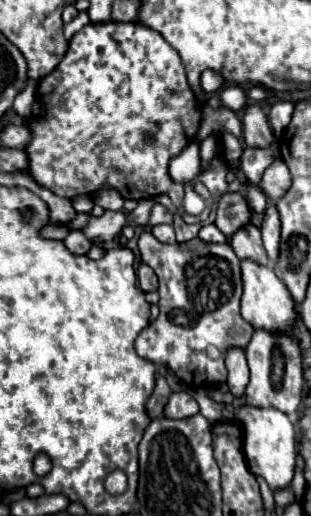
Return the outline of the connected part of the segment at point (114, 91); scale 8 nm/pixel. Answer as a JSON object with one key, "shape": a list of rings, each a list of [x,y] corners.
{"shape":[[[89,22],[69,40],[69,50],[59,66],[39,80],[37,100],[43,104],[43,114],[31,116],[25,124],[31,132],[31,142],[25,148],[29,174],[37,184],[69,200],[75,196],[93,198],[105,186],[115,188],[123,198],[131,200],[169,194],[185,222],[195,224],[207,220],[213,208],[213,196],[205,184],[199,182],[199,188],[193,188],[203,196],[205,210],[199,216],[191,216],[183,210],[185,184],[175,182],[169,176],[169,160],[181,154],[181,150],[197,136],[197,128],[201,124],[201,102],[187,84],[179,52],[157,30],[139,22]]]}

